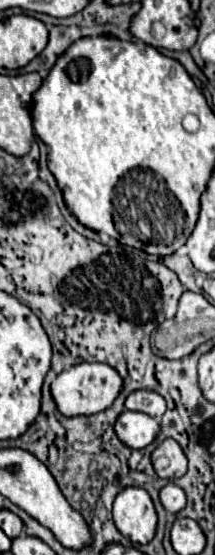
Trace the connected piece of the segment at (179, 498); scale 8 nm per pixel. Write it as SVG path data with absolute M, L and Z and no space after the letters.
M169 483L165 485L161 491L159 491L159 499L163 503L163 507L169 511L169 513L177 513L185 507L185 491L181 487L177 487L175 483Z

